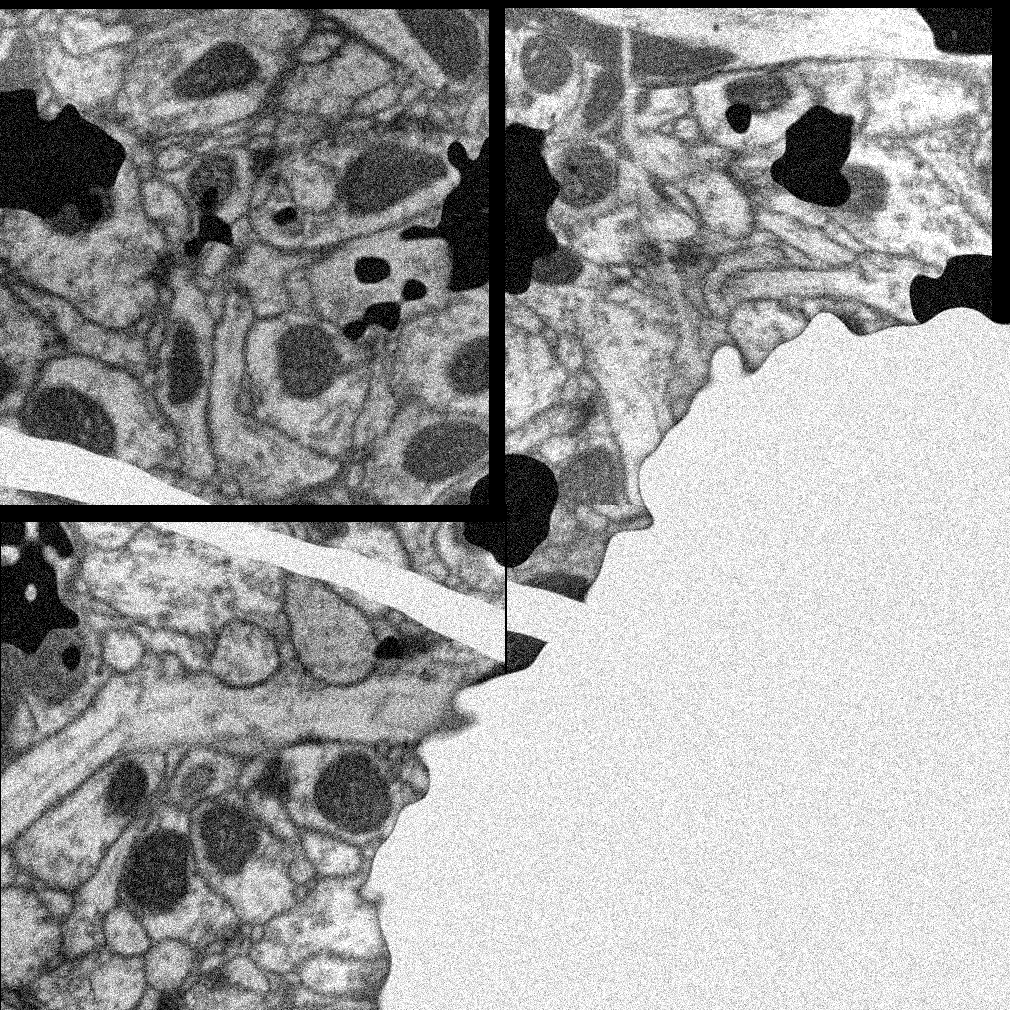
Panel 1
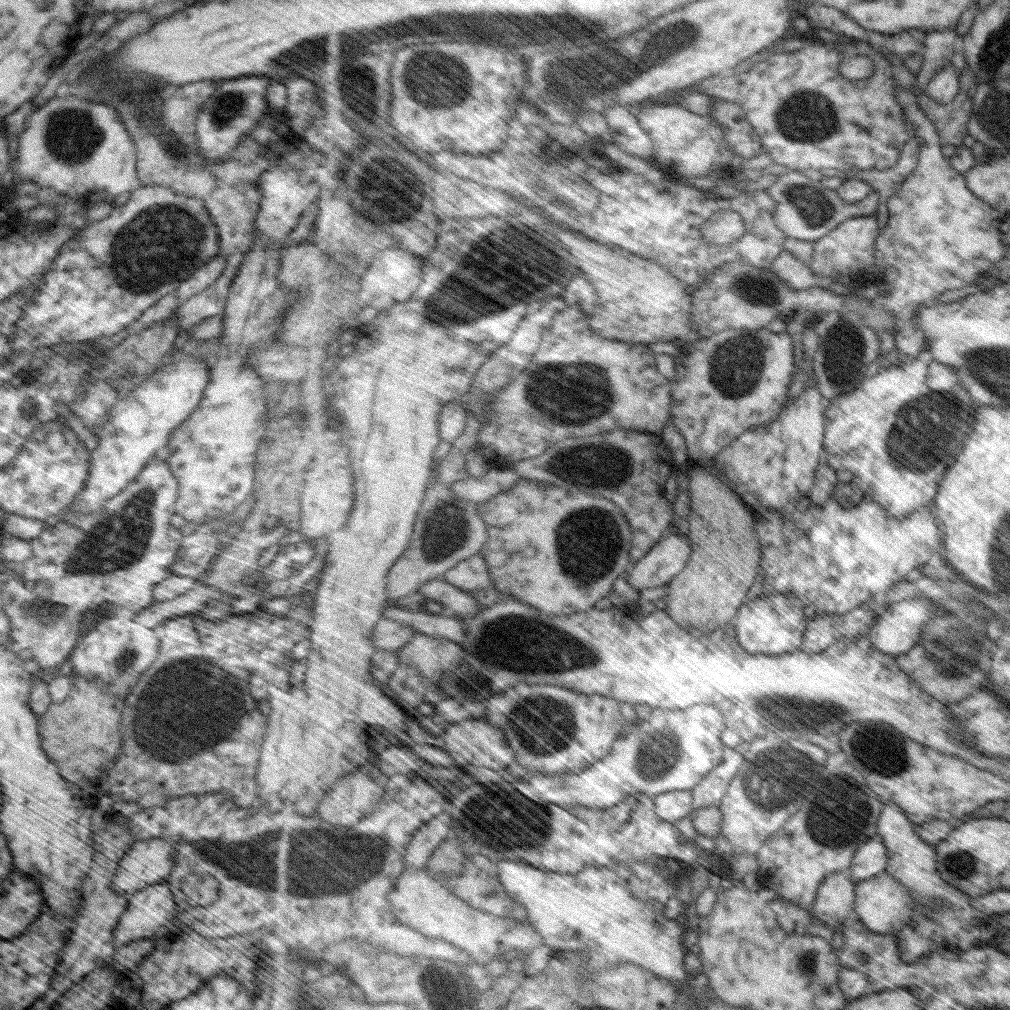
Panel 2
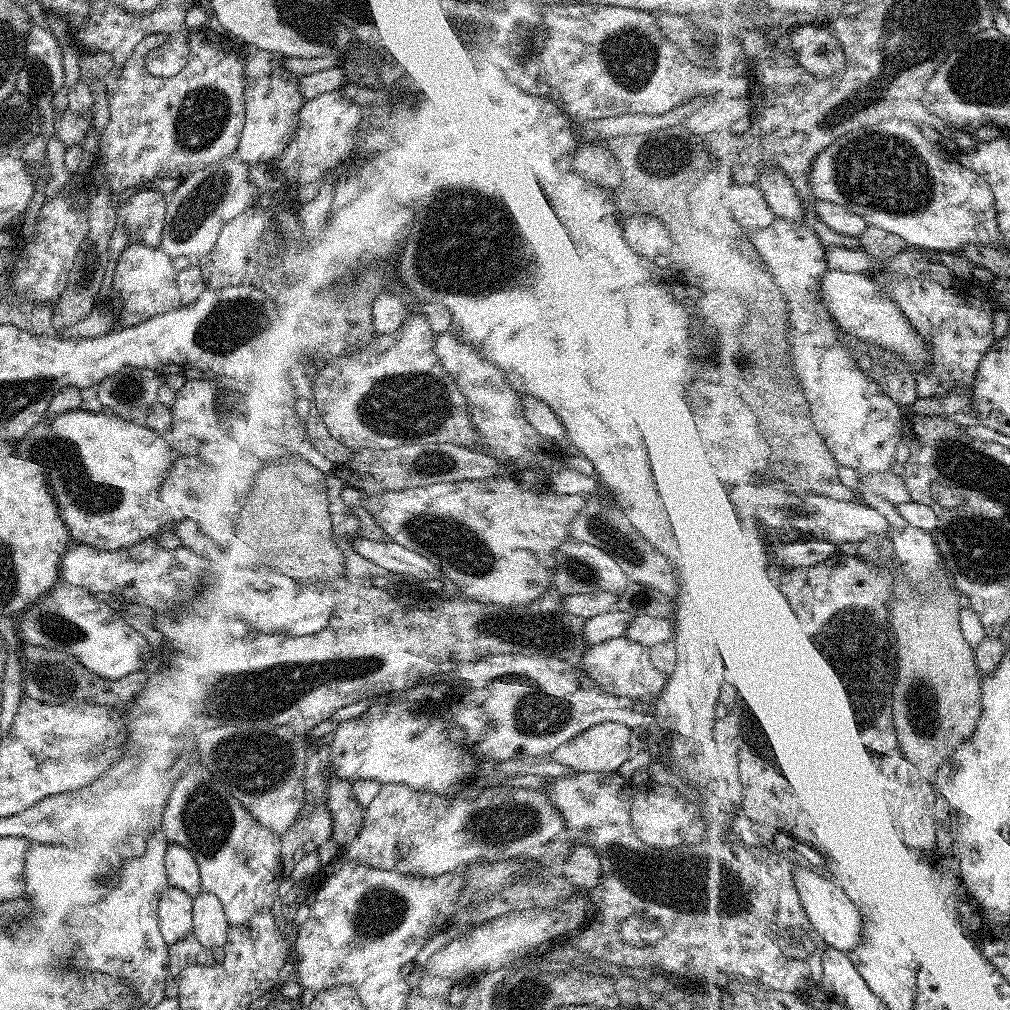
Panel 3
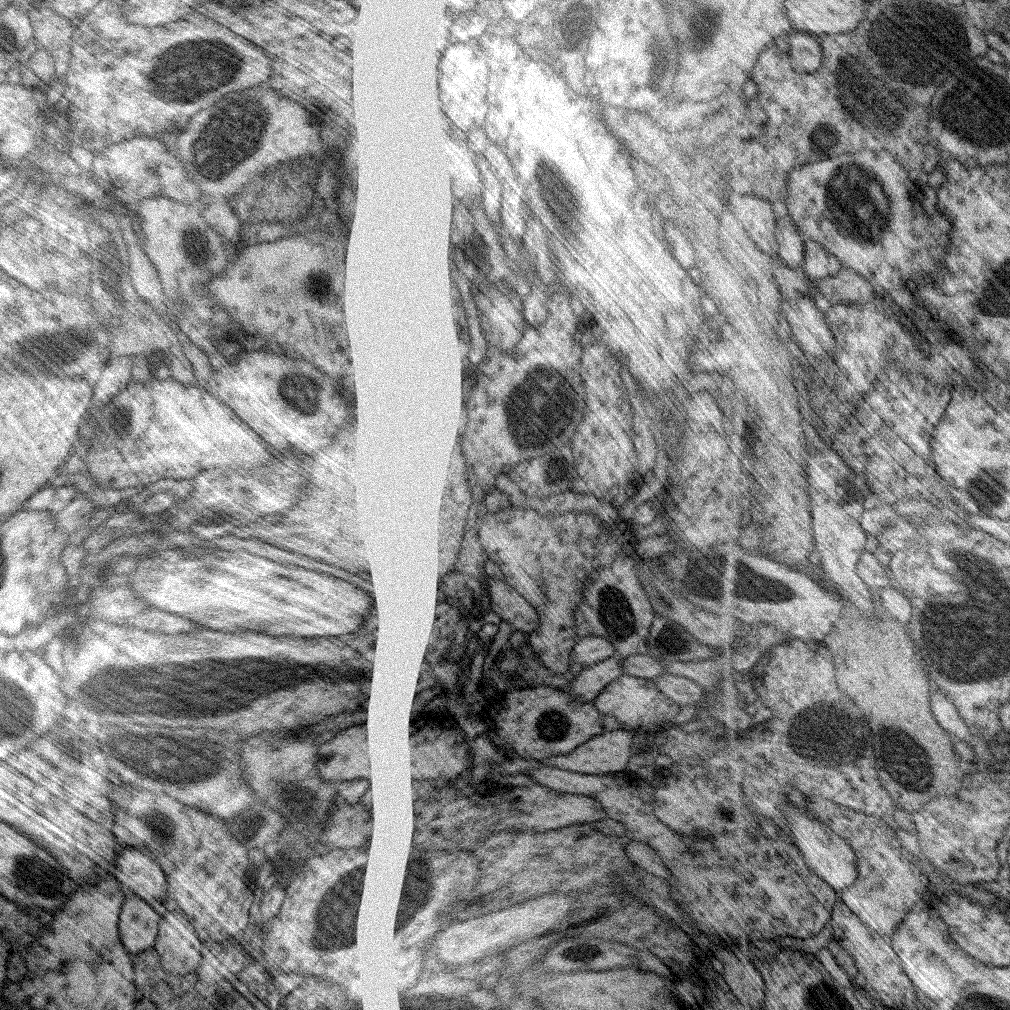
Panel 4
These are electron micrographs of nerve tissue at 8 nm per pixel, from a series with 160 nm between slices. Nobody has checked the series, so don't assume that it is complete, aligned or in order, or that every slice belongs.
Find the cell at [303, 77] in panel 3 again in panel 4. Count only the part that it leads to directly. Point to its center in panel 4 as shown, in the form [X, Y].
[469, 24]

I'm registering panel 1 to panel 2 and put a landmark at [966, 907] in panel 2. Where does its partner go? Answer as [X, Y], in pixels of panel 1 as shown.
[30, 993]

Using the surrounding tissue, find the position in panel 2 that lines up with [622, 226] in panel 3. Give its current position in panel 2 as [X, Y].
[416, 267]

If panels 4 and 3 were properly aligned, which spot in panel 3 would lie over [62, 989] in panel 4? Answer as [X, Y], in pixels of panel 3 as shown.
[109, 973]

